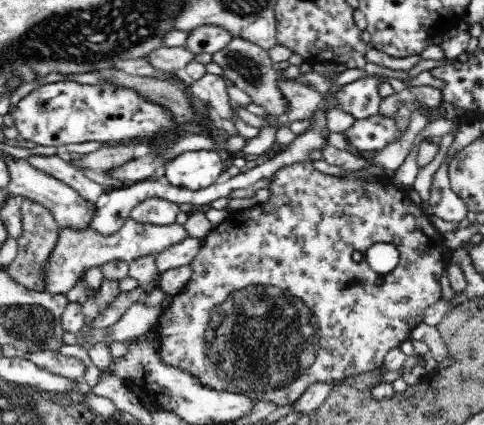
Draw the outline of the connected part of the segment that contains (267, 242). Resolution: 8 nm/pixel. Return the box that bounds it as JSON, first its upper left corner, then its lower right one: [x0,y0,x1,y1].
[158,160,450,407]

